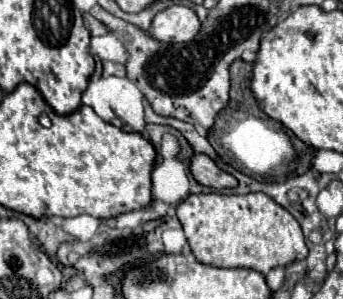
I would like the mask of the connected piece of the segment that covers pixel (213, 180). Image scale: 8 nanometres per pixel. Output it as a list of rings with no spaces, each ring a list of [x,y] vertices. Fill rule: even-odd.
[[[192,155],[190,159],[190,175],[206,187],[212,189],[226,189],[226,187],[236,187],[236,179],[222,169],[208,157],[208,155]]]

